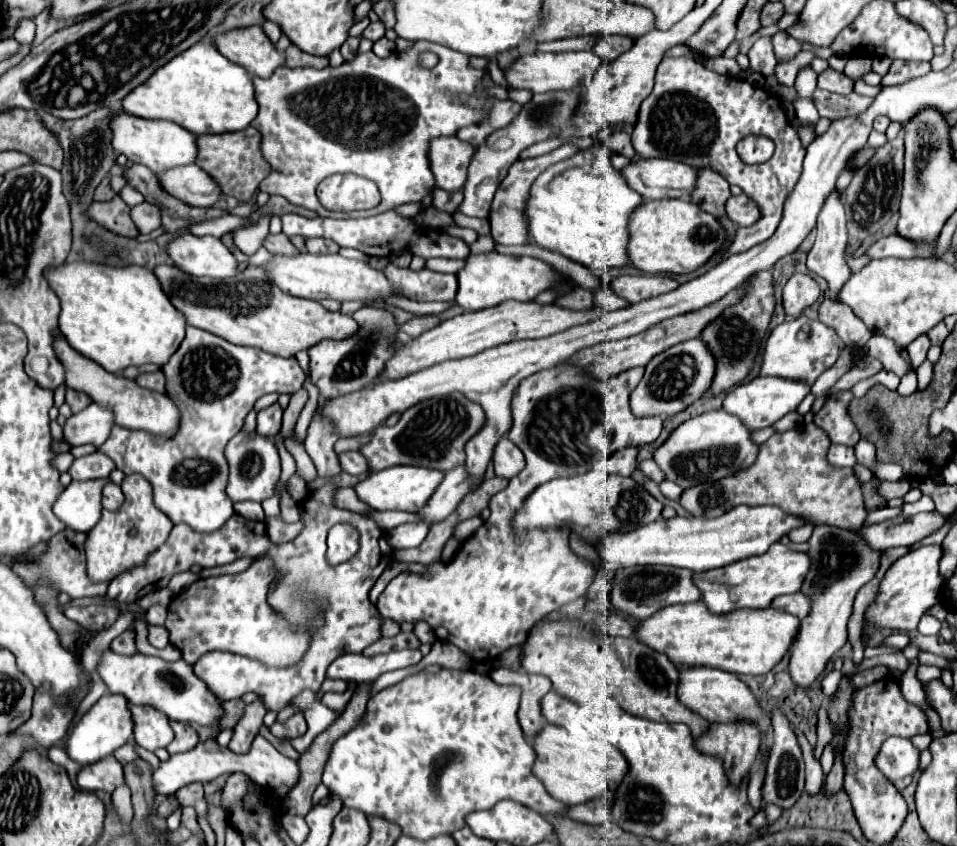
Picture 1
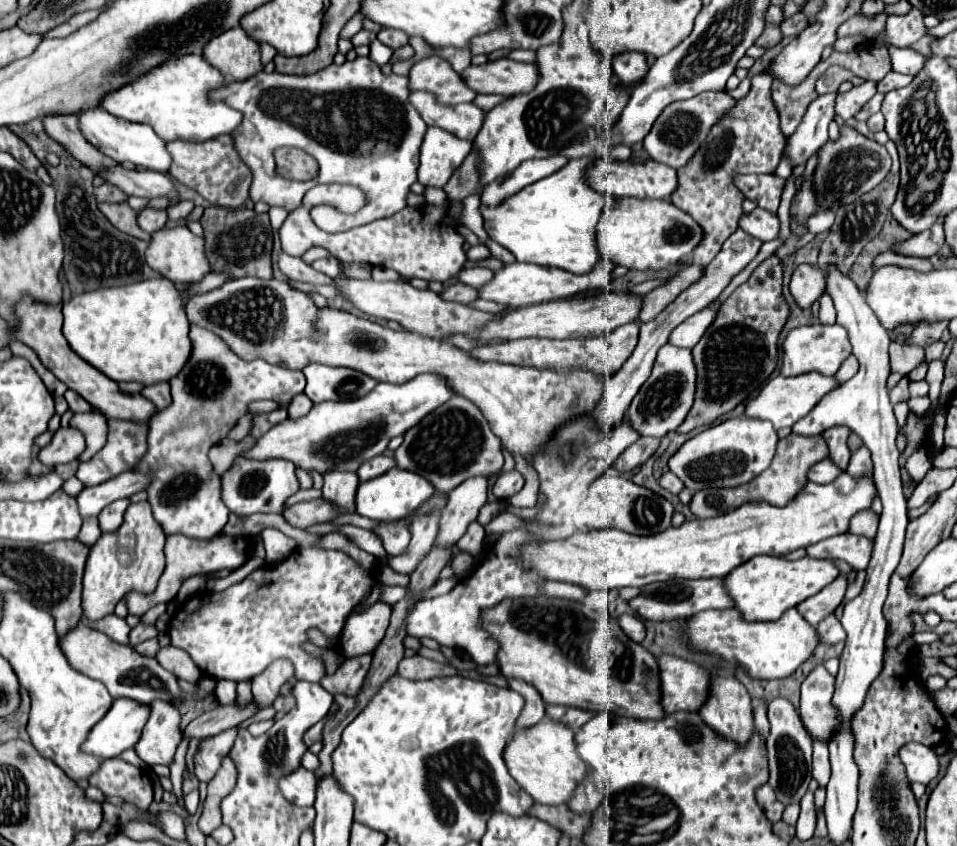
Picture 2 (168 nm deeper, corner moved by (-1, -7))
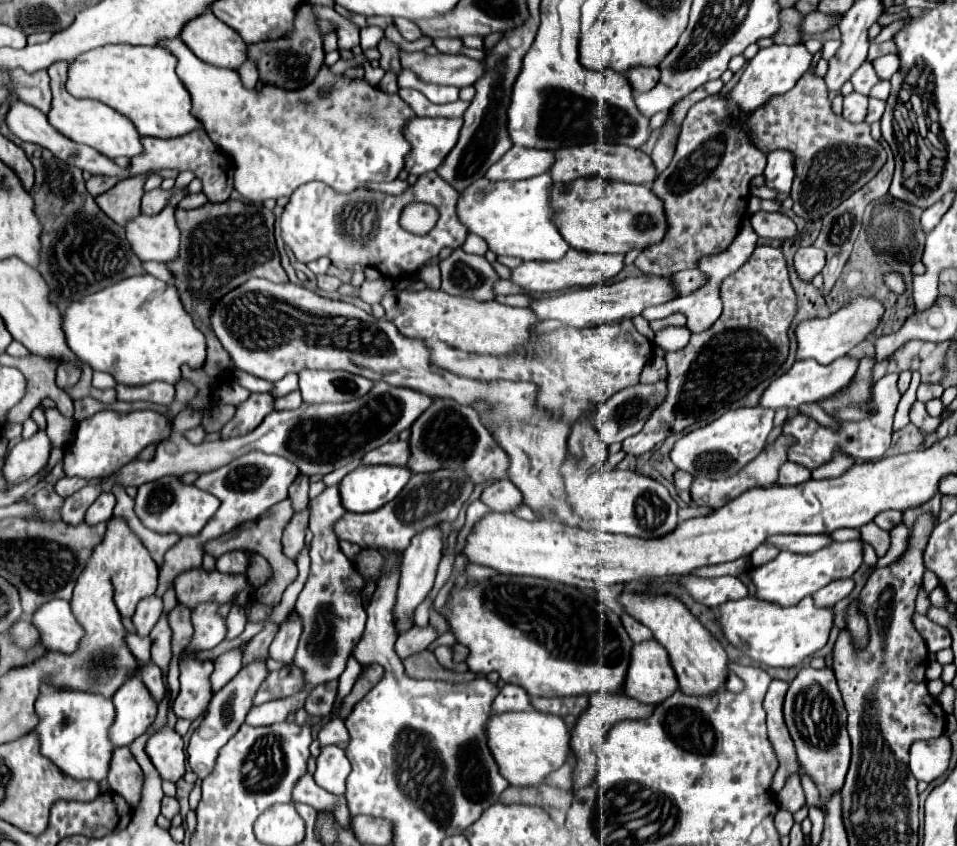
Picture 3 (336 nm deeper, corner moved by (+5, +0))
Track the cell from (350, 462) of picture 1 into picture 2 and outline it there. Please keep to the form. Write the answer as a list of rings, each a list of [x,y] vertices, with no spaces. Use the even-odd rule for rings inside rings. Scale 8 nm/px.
[[[377,456],[377,458],[371,458],[369,462],[363,462],[357,470],[357,476],[361,482],[367,482],[367,480],[373,480],[381,474],[385,474],[387,470],[391,470],[395,466],[395,460],[389,458],[389,456]]]

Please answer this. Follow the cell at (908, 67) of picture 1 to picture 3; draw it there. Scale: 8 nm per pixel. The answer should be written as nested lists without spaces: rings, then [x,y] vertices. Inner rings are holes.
[[[865,61],[865,63],[855,71],[855,75],[851,75],[849,81],[853,83],[853,89],[855,89],[857,93],[861,93],[861,95],[869,95],[871,87],[873,87],[875,83],[879,83],[879,79],[877,79],[877,75],[875,75],[875,69],[873,69],[873,65],[871,65],[869,61]]]

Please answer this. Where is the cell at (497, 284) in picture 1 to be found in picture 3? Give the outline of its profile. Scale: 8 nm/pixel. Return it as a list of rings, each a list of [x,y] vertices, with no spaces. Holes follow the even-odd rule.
[[[569,249],[567,255],[559,261],[525,261],[517,269],[513,269],[511,279],[531,291],[531,293],[549,293],[549,291],[563,291],[571,287],[591,287],[603,285],[605,281],[613,279],[623,269],[625,255],[607,255],[607,253],[593,253],[593,251],[577,251]]]

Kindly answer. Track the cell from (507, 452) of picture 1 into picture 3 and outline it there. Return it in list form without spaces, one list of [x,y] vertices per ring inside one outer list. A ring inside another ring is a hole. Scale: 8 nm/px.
[[[493,481],[493,483],[489,483],[483,489],[479,499],[491,511],[499,511],[499,513],[511,513],[523,503],[519,489],[511,481]]]

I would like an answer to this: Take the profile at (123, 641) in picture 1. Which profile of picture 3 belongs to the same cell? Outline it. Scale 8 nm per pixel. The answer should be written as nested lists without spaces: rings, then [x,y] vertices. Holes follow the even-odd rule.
[[[151,595],[151,597],[139,601],[137,611],[133,615],[133,623],[135,623],[137,633],[141,637],[147,637],[151,633],[151,629],[157,623],[161,611],[163,611],[163,599],[157,597],[157,595]]]

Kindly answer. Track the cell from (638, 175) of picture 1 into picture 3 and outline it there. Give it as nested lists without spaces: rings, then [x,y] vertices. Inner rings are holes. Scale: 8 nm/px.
[[[597,141],[597,143],[557,149],[555,151],[555,163],[551,165],[549,175],[553,181],[561,181],[561,183],[567,183],[567,181],[579,179],[579,177],[603,177],[603,179],[611,179],[611,181],[637,183],[637,185],[651,187],[651,183],[657,177],[657,171],[655,171],[651,157],[645,155],[643,151],[631,149],[625,145],[611,145],[611,143]]]

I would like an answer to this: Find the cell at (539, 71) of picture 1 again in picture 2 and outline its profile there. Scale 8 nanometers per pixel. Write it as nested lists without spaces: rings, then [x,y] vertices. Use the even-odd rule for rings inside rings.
[[[501,58],[481,66],[471,64],[461,78],[479,94],[519,96],[535,90],[539,82],[539,68],[537,64]]]

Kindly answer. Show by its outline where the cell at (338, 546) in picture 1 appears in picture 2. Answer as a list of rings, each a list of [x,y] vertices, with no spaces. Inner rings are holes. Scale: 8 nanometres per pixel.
[[[317,548],[295,550],[273,568],[259,568],[251,572],[243,582],[233,584],[223,592],[201,592],[183,602],[169,622],[169,638],[173,646],[185,650],[191,656],[191,660],[205,676],[229,678],[235,682],[253,680],[257,674],[263,674],[265,668],[269,668],[275,660],[285,658],[293,664],[297,680],[321,682],[321,678],[327,674],[325,660],[305,650],[305,644],[311,642],[309,630],[317,628],[329,640],[337,640],[349,612],[363,600],[367,592],[371,592],[375,584],[377,580],[365,574],[343,552]]]

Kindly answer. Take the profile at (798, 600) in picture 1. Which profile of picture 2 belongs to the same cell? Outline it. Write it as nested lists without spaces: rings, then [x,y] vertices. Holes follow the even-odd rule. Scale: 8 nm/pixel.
[[[839,576],[829,586],[825,586],[819,594],[809,596],[805,602],[797,604],[795,608],[801,612],[801,616],[811,626],[817,626],[827,614],[831,614],[837,606],[843,604],[845,588],[847,588],[847,580],[845,580],[845,576]]]

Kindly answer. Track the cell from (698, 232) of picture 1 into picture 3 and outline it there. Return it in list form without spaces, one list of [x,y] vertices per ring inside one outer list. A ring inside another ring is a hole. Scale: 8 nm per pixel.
[[[599,177],[553,183],[551,209],[555,209],[555,225],[563,239],[581,251],[629,253],[631,249],[655,245],[667,233],[663,203],[645,185],[601,181]]]

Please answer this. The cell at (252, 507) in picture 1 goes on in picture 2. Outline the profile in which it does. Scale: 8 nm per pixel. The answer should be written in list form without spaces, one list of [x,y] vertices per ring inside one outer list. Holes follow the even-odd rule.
[[[311,488],[311,489],[300,489],[300,490],[304,491],[299,491],[287,499],[285,503],[285,509],[296,504],[297,502],[303,500],[312,500],[322,496],[322,492],[320,489]]]

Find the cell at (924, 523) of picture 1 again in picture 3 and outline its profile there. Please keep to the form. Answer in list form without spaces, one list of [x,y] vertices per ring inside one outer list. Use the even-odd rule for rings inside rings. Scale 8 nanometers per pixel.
[[[775,535],[775,539],[767,539],[767,545],[791,553],[815,553],[829,543],[831,539],[827,535]]]

